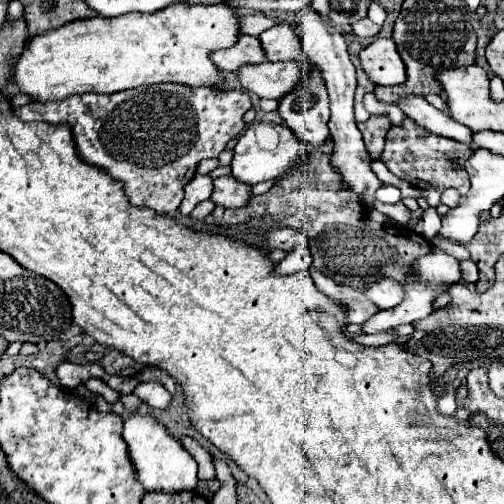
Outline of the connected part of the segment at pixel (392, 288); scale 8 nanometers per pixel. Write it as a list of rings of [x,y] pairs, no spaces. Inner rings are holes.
[[[382,278],[368,288],[364,288],[364,294],[378,306],[378,308],[394,308],[404,300],[402,286],[392,278]]]

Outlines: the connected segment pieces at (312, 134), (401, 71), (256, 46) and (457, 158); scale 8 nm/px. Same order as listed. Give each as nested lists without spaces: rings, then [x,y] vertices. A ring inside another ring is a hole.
[[[318,68],[312,72],[310,88],[296,88],[280,100],[278,106],[280,116],[286,126],[296,132],[296,136],[310,144],[312,148],[320,148],[330,136],[328,118],[330,118],[330,102],[324,92],[324,82],[320,80]]]
[[[376,38],[360,52],[360,62],[374,84],[392,86],[406,80],[406,66],[392,38]]]
[[[240,34],[236,46],[220,50],[220,52],[212,52],[212,62],[222,72],[238,72],[246,64],[266,62],[266,54],[264,54],[258,38]]]
[[[404,118],[402,126],[392,126],[386,136],[386,146],[380,160],[388,166],[392,174],[410,182],[416,188],[434,188],[444,192],[446,188],[456,188],[460,194],[468,192],[468,172],[464,170],[464,160],[472,154],[468,148],[460,148],[460,142],[428,132],[414,120]],[[458,162],[458,166],[452,166]]]

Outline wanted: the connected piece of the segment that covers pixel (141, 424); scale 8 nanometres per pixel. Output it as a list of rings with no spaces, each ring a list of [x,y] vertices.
[[[130,414],[124,420],[124,440],[130,450],[138,480],[148,492],[184,492],[196,490],[196,460],[184,450],[180,440],[168,434],[168,430],[148,414]]]

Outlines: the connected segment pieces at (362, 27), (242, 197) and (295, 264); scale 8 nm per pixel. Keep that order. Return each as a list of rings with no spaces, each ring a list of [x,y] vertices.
[[[364,18],[364,20],[358,20],[356,24],[352,24],[352,30],[358,38],[374,38],[380,32],[380,26],[376,26],[368,18]]]
[[[232,174],[214,180],[214,192],[210,196],[214,204],[226,208],[240,208],[242,204],[248,204],[250,198],[252,198],[252,186],[236,180]]]
[[[298,244],[278,266],[276,266],[276,274],[294,274],[300,270],[306,270],[312,266],[312,254],[308,244]]]

